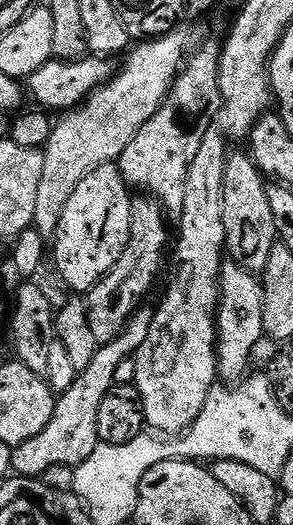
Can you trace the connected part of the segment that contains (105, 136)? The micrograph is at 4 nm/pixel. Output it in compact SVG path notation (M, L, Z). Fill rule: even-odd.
M174 29L158 38L140 42L139 48L136 46L126 56L127 64L112 75L109 82L98 87L78 107L66 112L60 118L63 120L55 123L46 147L42 148L45 169L41 169L37 205L33 212L33 227L41 238L54 240L61 225L61 213L65 213L73 189L77 189L89 173L118 161L121 153L125 153L125 145L137 137L137 129L141 129L141 125L145 125L145 121L167 102L167 94L185 62L185 52L192 46L190 37L181 30Z

